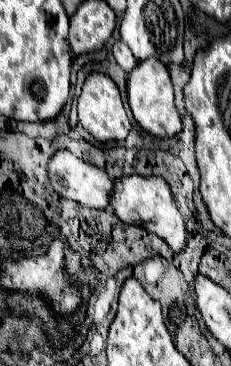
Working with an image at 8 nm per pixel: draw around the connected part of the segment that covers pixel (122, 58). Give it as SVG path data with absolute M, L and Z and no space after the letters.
M117 40L115 44L113 44L113 56L115 56L115 60L117 60L117 64L125 70L125 72L131 72L135 66L137 66L137 60L133 58L133 54L131 54L131 50L127 48L127 44L123 44L121 40Z

